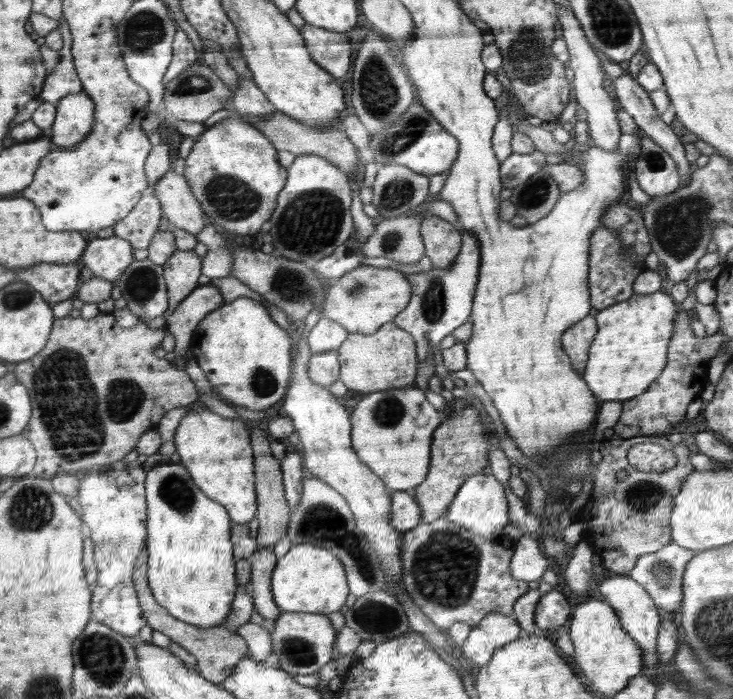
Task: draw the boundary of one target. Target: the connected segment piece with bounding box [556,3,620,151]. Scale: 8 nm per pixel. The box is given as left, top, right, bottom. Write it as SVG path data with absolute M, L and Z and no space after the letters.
M556 3L556 12L560 14L560 26L562 26L562 38L564 38L569 50L569 68L571 71L572 88L577 97L578 106L586 110L586 122L588 124L589 138L592 138L596 146L607 151L616 151L620 138L619 119L614 114L612 98L606 96L606 90L602 86L604 73L600 70L600 58L596 56L596 50L592 48L586 38L585 32L580 26L580 21L575 17L573 10L566 5Z

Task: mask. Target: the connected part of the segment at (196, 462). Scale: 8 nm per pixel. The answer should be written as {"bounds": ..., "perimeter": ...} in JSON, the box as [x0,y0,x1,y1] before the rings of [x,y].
{"bounds":[173,408,257,525],"perimeter":[[[208,408],[196,410],[180,420],[173,441],[182,465],[187,467],[199,489],[223,503],[231,513],[232,522],[247,525],[256,514],[257,492],[254,490],[250,438],[242,421],[225,418]]]}

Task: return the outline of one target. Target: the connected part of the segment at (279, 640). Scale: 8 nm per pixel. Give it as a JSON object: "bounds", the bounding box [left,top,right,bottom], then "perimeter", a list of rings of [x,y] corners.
{"bounds":[271,612,336,676],"perimeter":[[[282,612],[278,620],[271,624],[272,652],[278,655],[279,666],[295,676],[297,674],[318,673],[332,660],[332,650],[336,644],[336,630],[330,620],[320,614],[308,612]]]}

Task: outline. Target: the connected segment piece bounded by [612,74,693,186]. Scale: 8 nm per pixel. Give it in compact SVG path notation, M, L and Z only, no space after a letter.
M622 74L612 79L619 106L631 114L640 128L648 137L652 138L660 148L664 148L671 155L679 168L680 178L684 186L690 182L692 168L690 161L686 158L684 144L672 131L672 127L666 124L656 113L652 100L649 98L649 91L642 88L629 74Z

